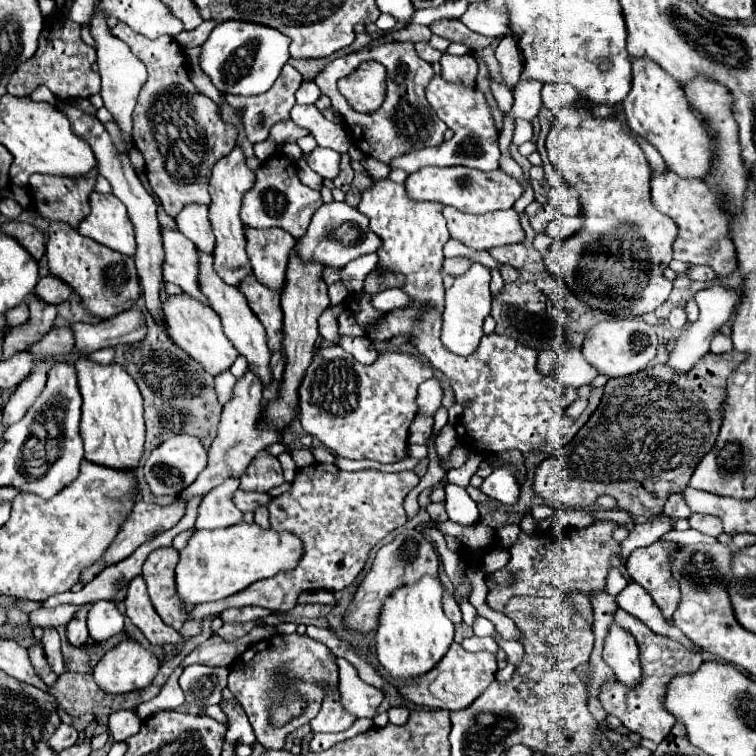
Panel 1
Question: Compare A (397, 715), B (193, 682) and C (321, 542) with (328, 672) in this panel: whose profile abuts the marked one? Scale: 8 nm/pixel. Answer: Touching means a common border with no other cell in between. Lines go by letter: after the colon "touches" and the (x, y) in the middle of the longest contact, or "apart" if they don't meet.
A: apart
B: touches (227, 677)
C: apart

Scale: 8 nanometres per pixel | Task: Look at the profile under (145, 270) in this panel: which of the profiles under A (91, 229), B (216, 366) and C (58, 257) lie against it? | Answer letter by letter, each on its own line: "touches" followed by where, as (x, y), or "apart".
A: touches (129, 220)
B: touches (163, 312)
C: touches (135, 266)

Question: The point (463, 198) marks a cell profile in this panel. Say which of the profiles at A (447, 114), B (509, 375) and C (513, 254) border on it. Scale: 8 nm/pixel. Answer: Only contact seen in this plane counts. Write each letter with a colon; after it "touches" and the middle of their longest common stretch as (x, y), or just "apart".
A: touches (455, 165)
B: touches (420, 200)
C: apart

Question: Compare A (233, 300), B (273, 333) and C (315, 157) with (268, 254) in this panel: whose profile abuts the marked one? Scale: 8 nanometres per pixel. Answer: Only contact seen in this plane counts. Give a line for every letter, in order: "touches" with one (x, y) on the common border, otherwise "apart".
A: apart
B: touches (265, 285)
C: apart

